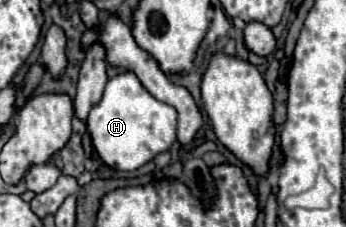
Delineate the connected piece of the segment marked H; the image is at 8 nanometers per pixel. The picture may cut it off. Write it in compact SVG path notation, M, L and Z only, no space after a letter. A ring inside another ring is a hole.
M122 72L108 80L102 100L90 110L86 126L104 164L114 170L132 172L154 160L160 152L170 150L176 140L176 110L158 102L134 72Z

